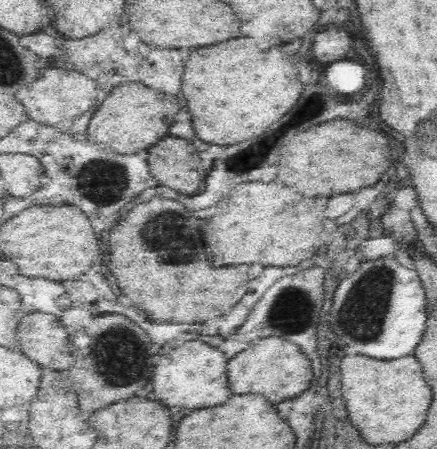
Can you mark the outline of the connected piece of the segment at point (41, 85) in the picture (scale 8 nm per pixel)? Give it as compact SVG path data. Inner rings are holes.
M43 67L37 81L17 91L17 99L25 105L26 115L43 125L65 123L63 119L77 118L97 106L101 97L97 84L84 73L59 67Z

